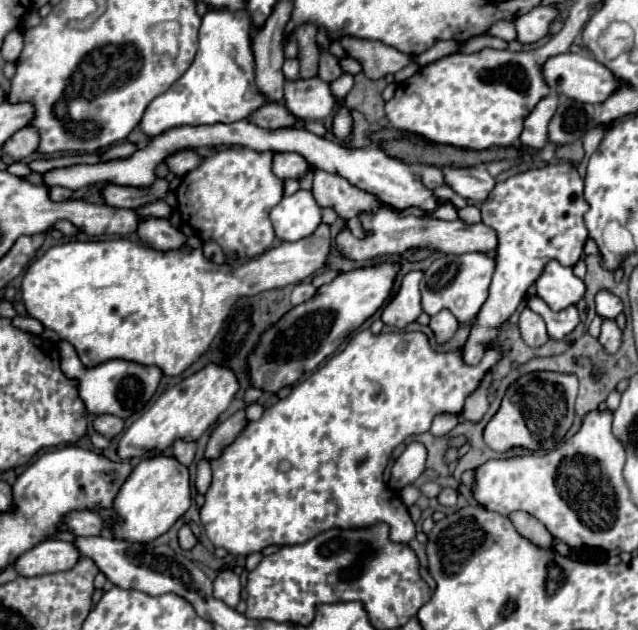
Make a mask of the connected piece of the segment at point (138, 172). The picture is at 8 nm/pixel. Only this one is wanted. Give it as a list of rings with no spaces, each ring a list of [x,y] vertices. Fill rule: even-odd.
[[[239,120],[239,122],[231,122],[231,124],[215,124],[215,126],[179,126],[179,128],[171,128],[155,138],[151,138],[151,142],[145,148],[137,148],[129,158],[119,158],[119,160],[99,160],[95,164],[77,164],[77,166],[69,166],[69,168],[53,168],[49,172],[43,174],[43,184],[53,188],[53,186],[63,186],[69,190],[79,190],[85,186],[93,186],[93,184],[117,184],[117,186],[139,186],[139,190],[147,190],[147,186],[151,186],[151,182],[157,180],[157,166],[161,162],[165,162],[165,158],[169,158],[171,154],[179,152],[179,150],[187,150],[187,148],[201,148],[201,146],[247,146],[259,152],[297,152],[301,154],[311,166],[319,168],[319,170],[327,170],[331,174],[339,174],[345,180],[349,180],[353,186],[367,190],[371,194],[375,194],[381,202],[387,204],[395,204],[397,208],[405,208],[405,206],[417,206],[421,210],[431,212],[435,218],[441,220],[457,220],[457,206],[445,198],[435,196],[431,190],[427,190],[421,182],[413,180],[413,170],[409,164],[399,162],[399,158],[387,156],[381,148],[349,148],[345,144],[333,142],[333,140],[325,140],[321,136],[315,136],[307,130],[297,130],[297,128],[283,128],[283,130],[265,130],[255,126],[249,120]]]

